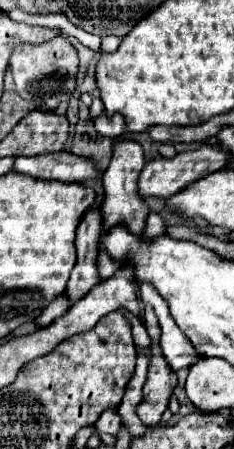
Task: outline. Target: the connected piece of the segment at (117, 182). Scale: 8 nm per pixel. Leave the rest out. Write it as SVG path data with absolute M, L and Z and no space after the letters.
M119 140L119 142L115 142L111 164L105 170L105 174L103 174L105 200L103 200L101 212L103 212L103 226L105 226L105 230L115 226L115 224L119 224L119 222L123 222L123 224L129 226L131 232L143 234L145 220L147 220L147 214L149 214L147 204L137 194L137 178L139 178L139 172L143 168L143 164L145 164L145 154L143 154L143 146L139 142L133 142L133 140Z

